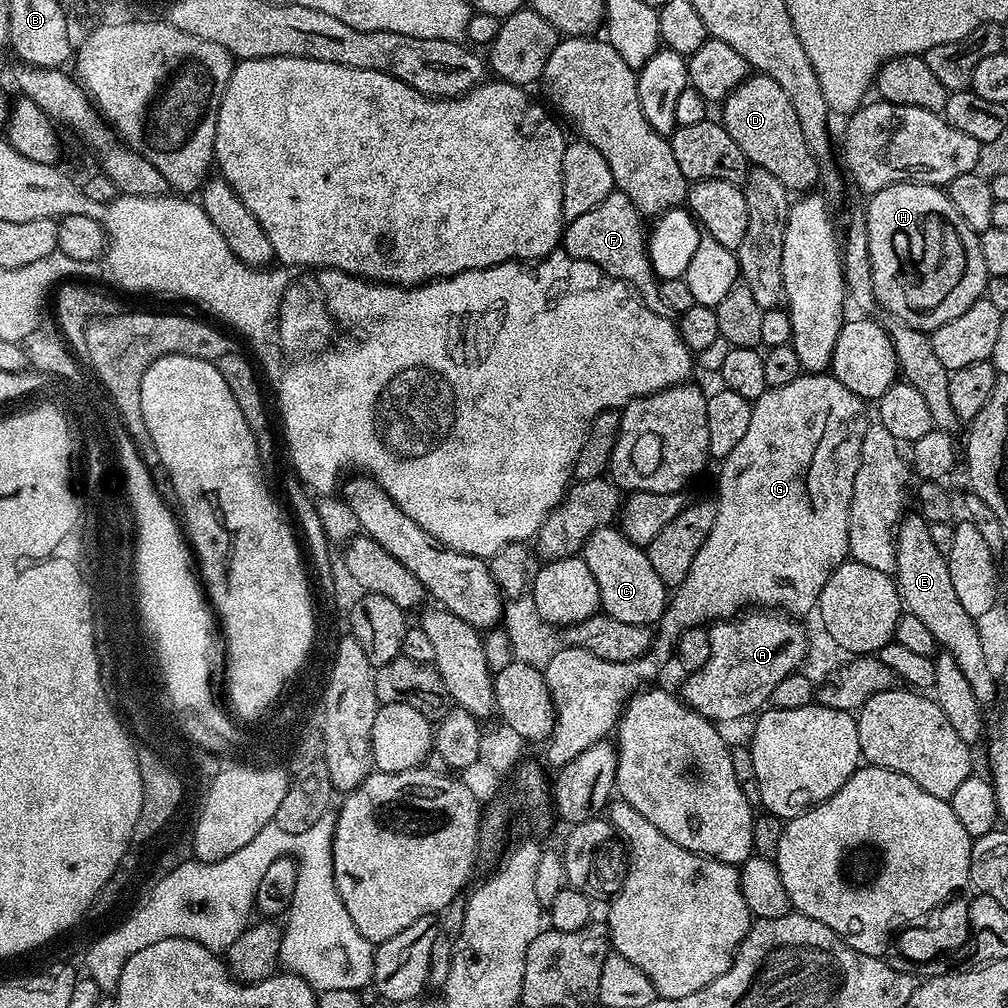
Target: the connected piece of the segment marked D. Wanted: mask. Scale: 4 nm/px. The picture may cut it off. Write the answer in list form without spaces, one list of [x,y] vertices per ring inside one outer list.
[[[759,74],[749,75],[736,88],[732,89],[727,97],[722,101],[724,107],[724,117],[722,123],[724,129],[742,146],[742,154],[758,168],[770,170],[782,186],[786,186],[789,193],[804,194],[817,187],[820,171],[816,165],[816,160],[810,154],[810,146],[806,146],[806,138],[802,138],[802,126],[798,126],[798,114],[794,114],[794,106],[790,106],[790,98],[786,98],[786,90],[774,82],[774,78]]]

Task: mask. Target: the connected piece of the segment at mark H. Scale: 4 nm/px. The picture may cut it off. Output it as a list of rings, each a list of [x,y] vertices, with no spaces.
[[[891,184],[882,190],[871,193],[867,200],[864,217],[866,218],[866,234],[870,240],[870,266],[874,274],[874,294],[877,305],[881,309],[884,307],[892,315],[893,321],[930,334],[938,326],[950,322],[950,318],[958,318],[958,314],[970,310],[970,306],[974,306],[974,302],[985,295],[989,275],[986,270],[986,262],[982,262],[979,235],[970,226],[966,226],[962,214],[958,214],[958,210],[954,210],[954,202],[950,202],[947,191],[943,187],[935,184]]]

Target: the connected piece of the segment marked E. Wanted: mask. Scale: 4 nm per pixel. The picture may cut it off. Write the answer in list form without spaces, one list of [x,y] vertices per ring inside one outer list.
[[[919,514],[905,515],[896,530],[896,570],[894,579],[900,589],[900,603],[906,612],[918,618],[930,630],[937,645],[949,652],[962,666],[962,674],[970,682],[970,690],[981,706],[988,706],[996,700],[997,677],[992,674],[982,654],[981,639],[973,616],[966,614],[965,608],[958,603],[954,586],[950,582],[948,558],[934,546],[930,538],[932,525]]]

